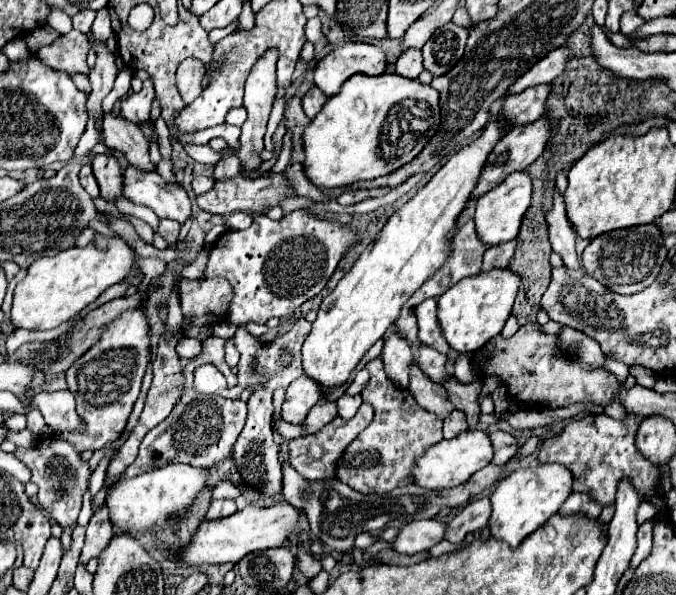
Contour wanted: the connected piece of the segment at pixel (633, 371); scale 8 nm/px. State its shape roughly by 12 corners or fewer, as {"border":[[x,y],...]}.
{"border":[[640,366],[630,368],[638,386],[652,388],[656,374]]}

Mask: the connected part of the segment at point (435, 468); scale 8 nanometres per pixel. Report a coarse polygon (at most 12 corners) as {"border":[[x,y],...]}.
{"border":[[480,430],[430,446],[410,482],[426,490],[464,484],[492,460]]}

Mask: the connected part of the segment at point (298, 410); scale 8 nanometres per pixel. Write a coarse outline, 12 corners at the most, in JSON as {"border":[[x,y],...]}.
{"border":[[308,376],[286,388],[282,420],[300,424],[322,394]]}

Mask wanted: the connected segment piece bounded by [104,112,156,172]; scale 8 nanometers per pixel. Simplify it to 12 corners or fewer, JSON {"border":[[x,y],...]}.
{"border":[[118,114],[104,116],[104,140],[134,168],[156,170],[148,138]]}

